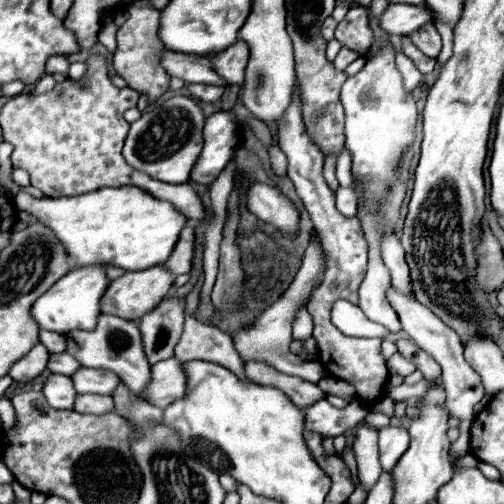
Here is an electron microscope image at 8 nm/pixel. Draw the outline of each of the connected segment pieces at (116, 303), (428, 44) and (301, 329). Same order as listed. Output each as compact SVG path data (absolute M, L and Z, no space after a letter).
M162 265L144 269L144 271L138 271L138 273L124 273L122 277L114 279L108 285L108 291L100 299L100 311L128 319L128 321L138 321L138 319L142 319L144 313L152 311L156 301L162 301L168 295L172 281L174 281L174 275L168 273L168 269L164 269Z
M426 23L420 31L414 31L414 33L410 35L410 39L412 39L412 43L414 43L424 55L428 55L428 57L432 57L432 59L436 59L438 53L440 53L440 49L442 49L440 35L438 35L438 31L432 27L432 23Z
M302 307L296 317L298 317L298 319L294 321L292 339L294 339L294 341L300 341L300 339L304 339L306 335L312 335L312 317L308 315L306 307Z

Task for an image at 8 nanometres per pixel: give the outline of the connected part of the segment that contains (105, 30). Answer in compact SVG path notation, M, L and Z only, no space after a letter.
M112 21L112 23L106 23L102 29L100 29L100 33L98 33L98 41L112 53L114 49L116 49L116 23Z

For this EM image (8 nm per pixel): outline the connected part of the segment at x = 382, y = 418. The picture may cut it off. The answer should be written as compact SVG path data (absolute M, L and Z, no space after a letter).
M370 412L365 422L376 430L380 430L390 424L390 417L381 412Z

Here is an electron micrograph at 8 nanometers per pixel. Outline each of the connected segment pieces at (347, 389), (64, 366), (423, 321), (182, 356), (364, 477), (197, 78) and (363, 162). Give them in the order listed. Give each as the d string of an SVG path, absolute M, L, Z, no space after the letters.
M324 377L322 383L318 383L318 385L320 385L320 389L322 389L324 393L332 393L332 395L344 397L344 399L348 399L348 401L352 401L352 399L356 397L354 387L348 385L346 381L342 381L342 379L336 379L336 377Z
M60 353L60 355L50 355L50 363L48 369L52 373L62 373L62 375L74 375L80 369L80 363L68 355L68 353Z
M390 289L388 291L388 299L392 303L392 307L396 309L398 317L400 317L400 323L402 323L402 329L410 335L410 339L422 347L430 357L434 357L438 361L438 365L442 367L442 381L444 381L444 389L446 389L446 401L444 401L444 409L448 411L450 417L454 419L460 419L460 425L458 425L458 431L460 431L460 437L450 445L450 455L452 457L462 457L470 451L470 425L476 417L476 411L474 411L474 405L482 401L484 397L484 385L482 385L482 379L480 375L466 363L462 351L462 341L458 337L456 331L452 331L446 323L442 323L428 307L424 307L422 303L414 301L414 299L408 299L406 295L400 295L398 291Z
M186 315L184 333L180 337L180 343L176 345L174 355L182 363L208 361L208 363L222 365L228 371L232 371L236 377L246 381L244 361L242 361L240 353L236 351L232 337L228 333L216 329L216 327L198 323L190 315Z
M360 423L360 427L356 427L352 449L358 461L358 479L368 491L382 475L382 467L378 461L378 433L366 423Z
M164 51L162 63L164 63L164 69L170 73L170 77L180 77L186 83L208 83L208 85L218 85L218 87L228 85L212 69L212 61L208 57L176 55L172 51Z
M386 39L384 45L376 51L374 57L370 57L364 65L364 69L360 73L356 73L354 77L348 77L344 87L342 87L342 105L344 105L344 113L346 113L346 149L352 155L352 173L358 181L362 183L370 183L366 187L366 207L376 209L376 201L384 197L384 191L388 191L392 179L396 179L396 163L400 161L400 155L404 153L404 147L410 147L414 141L414 125L416 125L416 103L414 97L404 89L402 85L402 77L394 65L394 47L392 43Z

